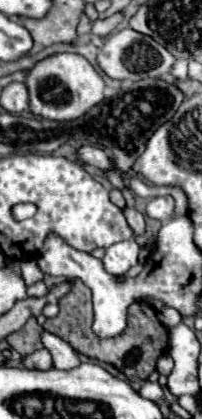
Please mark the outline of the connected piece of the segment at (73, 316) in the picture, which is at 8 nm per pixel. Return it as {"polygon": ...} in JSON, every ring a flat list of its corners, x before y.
{"polygon":[[76,279,72,291,60,301,60,315,56,319,52,319,52,325,48,325,48,329,54,335,62,337,74,351,78,351,90,359,114,365,118,371,122,371,128,377,128,381,134,381,134,379,144,381,156,369,156,359,168,347,168,329,158,321,156,311,144,301,134,301,128,307,128,325,120,333,120,337,98,339,98,335,92,331,92,321,94,321,92,293,82,281]]}

